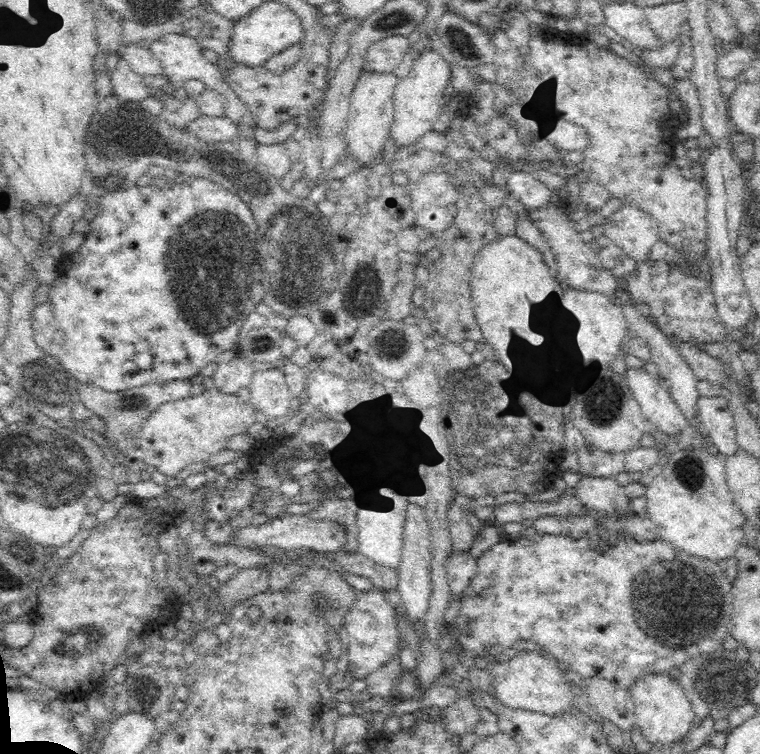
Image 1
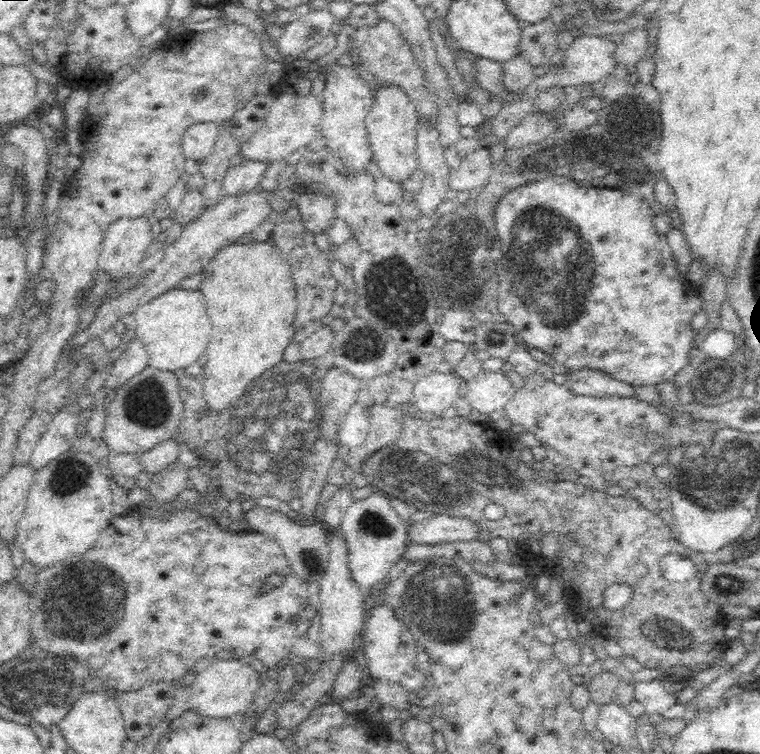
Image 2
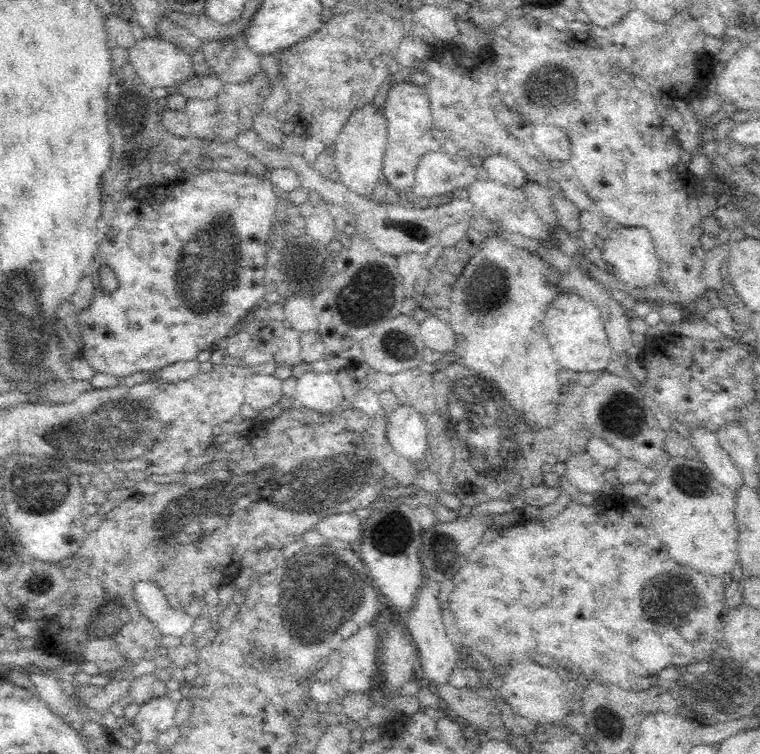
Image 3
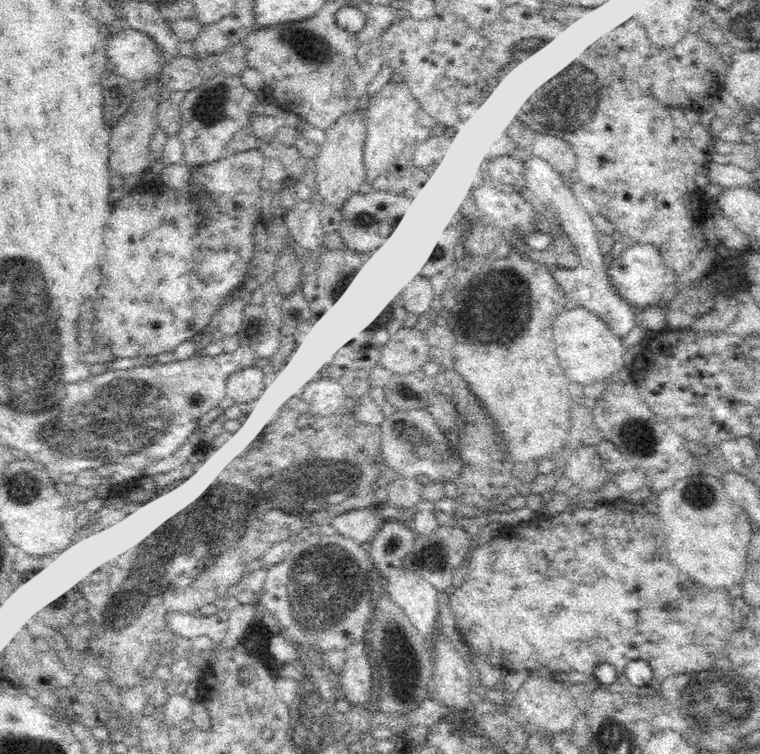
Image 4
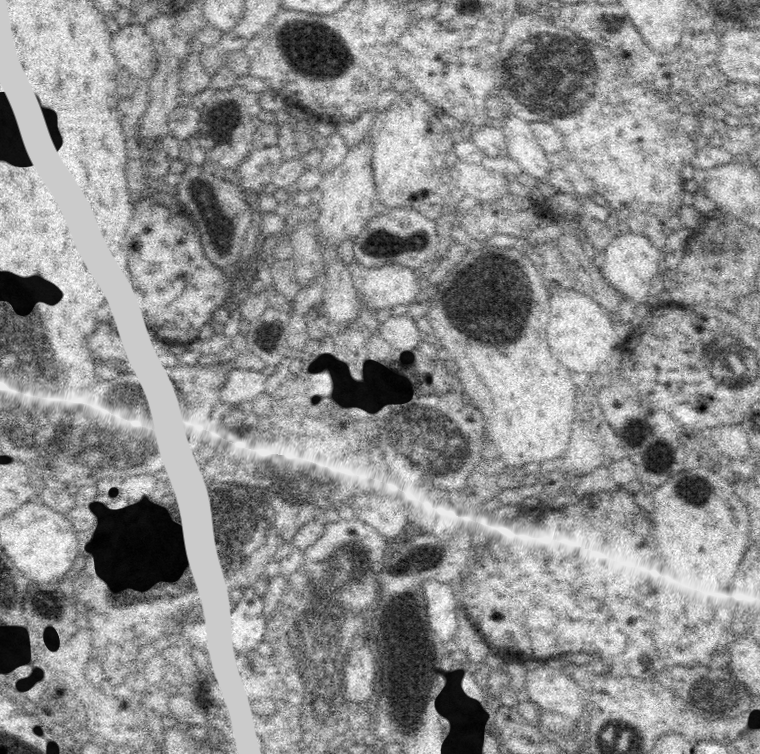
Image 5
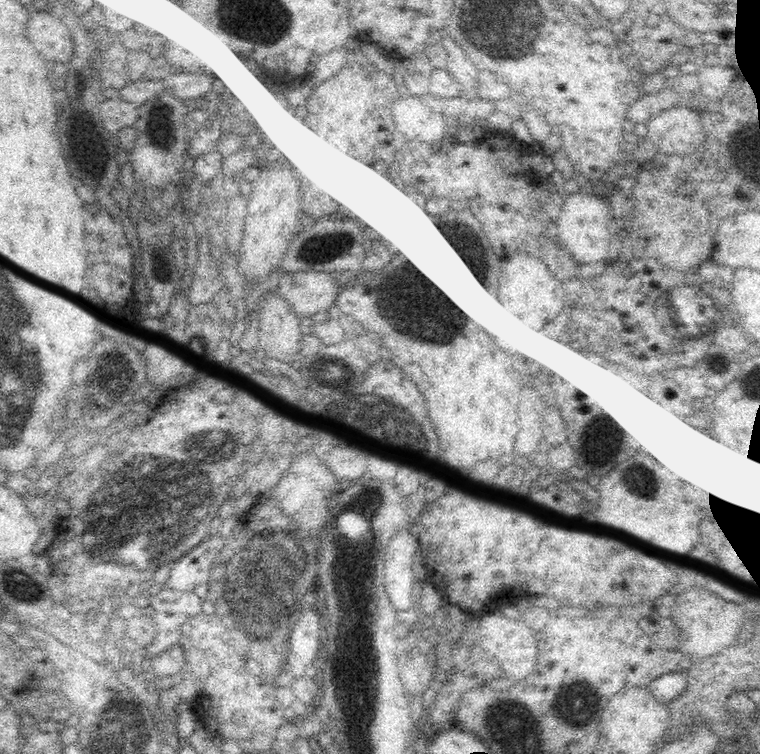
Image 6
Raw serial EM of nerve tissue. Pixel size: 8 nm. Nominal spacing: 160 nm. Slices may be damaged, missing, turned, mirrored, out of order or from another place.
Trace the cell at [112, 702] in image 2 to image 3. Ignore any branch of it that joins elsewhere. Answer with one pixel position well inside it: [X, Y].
[661, 748]

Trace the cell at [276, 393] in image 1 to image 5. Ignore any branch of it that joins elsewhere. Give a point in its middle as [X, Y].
[241, 386]

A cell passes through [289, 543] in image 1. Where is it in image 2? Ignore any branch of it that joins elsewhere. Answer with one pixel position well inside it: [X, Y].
[436, 529]

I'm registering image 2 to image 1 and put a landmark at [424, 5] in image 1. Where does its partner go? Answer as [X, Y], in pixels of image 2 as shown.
[335, 5]

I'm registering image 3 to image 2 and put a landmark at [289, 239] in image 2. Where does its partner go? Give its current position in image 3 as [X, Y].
[470, 239]

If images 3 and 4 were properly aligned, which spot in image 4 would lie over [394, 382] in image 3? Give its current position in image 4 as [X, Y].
[400, 388]

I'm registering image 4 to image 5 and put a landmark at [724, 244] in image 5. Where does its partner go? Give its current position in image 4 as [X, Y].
[730, 261]

